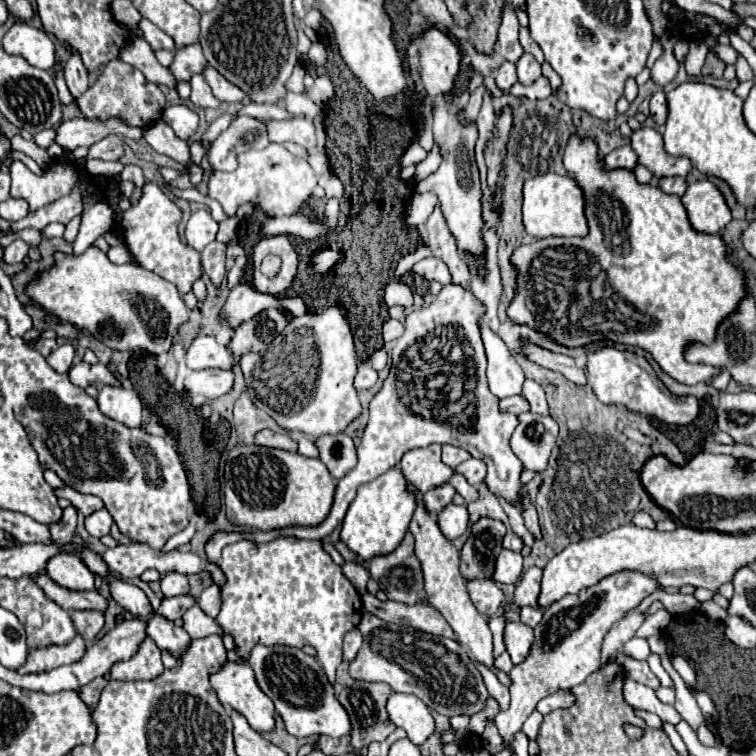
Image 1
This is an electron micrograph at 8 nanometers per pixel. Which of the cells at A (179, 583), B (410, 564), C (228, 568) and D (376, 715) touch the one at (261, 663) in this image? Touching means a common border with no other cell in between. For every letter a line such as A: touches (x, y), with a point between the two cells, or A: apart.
A: apart
B: apart
C: touches (273, 645)
D: touches (345, 711)

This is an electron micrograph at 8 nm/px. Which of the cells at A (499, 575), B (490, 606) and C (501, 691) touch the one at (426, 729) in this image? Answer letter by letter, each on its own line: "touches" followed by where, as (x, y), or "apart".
A: apart
B: apart
C: apart

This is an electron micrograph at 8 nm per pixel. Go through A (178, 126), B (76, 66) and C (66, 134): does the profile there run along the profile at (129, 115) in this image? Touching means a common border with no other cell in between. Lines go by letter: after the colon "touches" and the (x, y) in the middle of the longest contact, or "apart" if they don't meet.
A: touches (163, 111)
B: touches (83, 93)
C: touches (112, 119)

